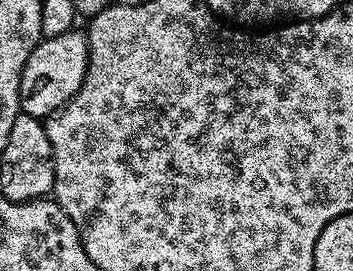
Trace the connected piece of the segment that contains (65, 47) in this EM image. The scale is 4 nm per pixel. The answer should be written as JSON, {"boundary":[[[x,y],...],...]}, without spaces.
{"boundary":[[[72,31],[45,37],[31,51],[21,76],[21,112],[32,117],[48,118],[62,109],[79,91],[89,62],[89,38],[84,32]]]}

